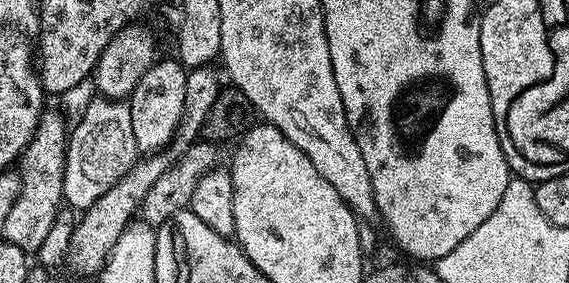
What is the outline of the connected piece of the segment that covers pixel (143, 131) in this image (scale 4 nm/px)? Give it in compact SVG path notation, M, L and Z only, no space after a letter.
M172 60L154 62L127 99L136 145L143 153L160 152L164 149L173 140L182 117L188 70L178 60Z

